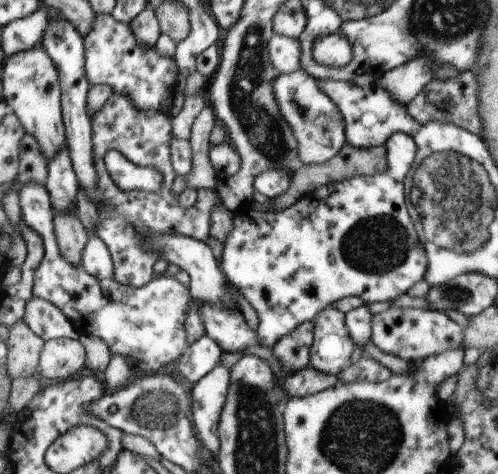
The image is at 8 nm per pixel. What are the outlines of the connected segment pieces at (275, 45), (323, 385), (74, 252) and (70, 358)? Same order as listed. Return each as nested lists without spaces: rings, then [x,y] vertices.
[[[273,34],[271,40],[267,42],[267,52],[269,52],[269,60],[271,60],[273,68],[279,74],[291,74],[291,72],[301,70],[301,66],[299,66],[299,54],[301,54],[299,40]]]
[[[303,368],[297,374],[291,374],[285,380],[285,392],[289,394],[287,398],[305,398],[305,396],[313,396],[317,392],[329,390],[337,384],[337,376],[323,376],[321,372],[313,370],[313,368]]]
[[[53,210],[53,230],[65,260],[73,262],[73,266],[81,266],[81,252],[89,234],[79,218],[73,212]]]
[[[49,340],[41,352],[41,364],[37,364],[37,372],[47,380],[65,382],[83,366],[83,360],[83,346],[77,340]]]

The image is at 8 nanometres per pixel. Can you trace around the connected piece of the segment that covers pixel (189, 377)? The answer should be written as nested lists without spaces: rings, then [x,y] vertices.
[[[201,336],[197,342],[181,352],[175,372],[179,372],[179,376],[185,378],[185,386],[191,388],[197,380],[201,380],[209,370],[219,364],[221,354],[223,350],[209,336]]]

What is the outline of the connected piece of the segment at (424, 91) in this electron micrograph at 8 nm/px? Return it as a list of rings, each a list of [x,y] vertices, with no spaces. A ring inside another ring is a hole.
[[[463,72],[463,74],[451,76],[447,80],[433,78],[429,84],[425,84],[419,90],[419,94],[413,100],[409,100],[405,110],[419,124],[445,122],[445,124],[459,126],[481,138],[481,122],[477,118],[477,82],[475,82],[475,76],[471,76],[471,72]]]

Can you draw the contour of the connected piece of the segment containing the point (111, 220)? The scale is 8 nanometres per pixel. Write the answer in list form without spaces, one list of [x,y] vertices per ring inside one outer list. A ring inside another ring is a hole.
[[[111,94],[103,108],[93,116],[91,140],[93,140],[93,168],[95,168],[95,188],[97,188],[97,222],[93,224],[93,236],[101,238],[111,250],[113,258],[113,280],[119,284],[141,288],[155,278],[153,266],[159,258],[149,246],[153,236],[187,236],[191,240],[205,242],[209,238],[209,216],[211,208],[217,204],[213,190],[197,190],[197,202],[191,208],[183,208],[175,194],[171,192],[171,180],[177,176],[171,166],[171,118],[159,112],[139,112],[127,96]],[[117,150],[135,166],[153,166],[163,174],[163,186],[157,192],[123,192],[117,190],[105,168],[105,154]]]

